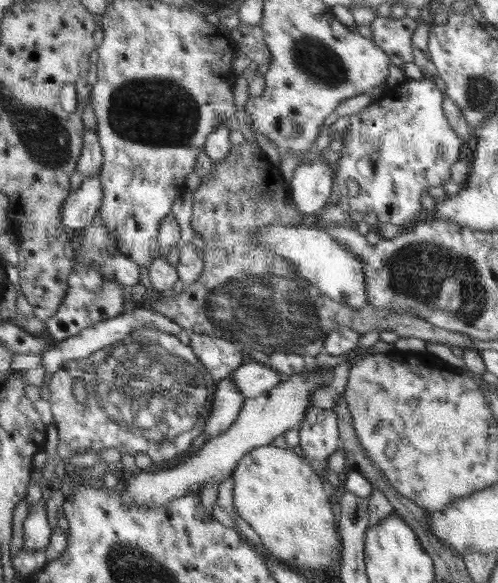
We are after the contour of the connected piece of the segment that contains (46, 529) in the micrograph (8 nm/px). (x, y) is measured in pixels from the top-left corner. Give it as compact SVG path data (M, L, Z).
M46 495L31 506L27 518L23 522L24 528L24 547L31 552L47 548L52 535L52 528L49 525L46 512Z

